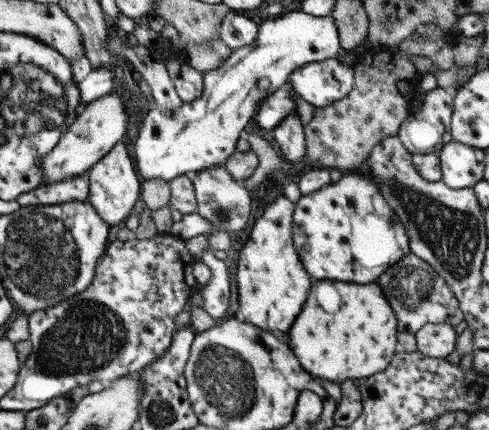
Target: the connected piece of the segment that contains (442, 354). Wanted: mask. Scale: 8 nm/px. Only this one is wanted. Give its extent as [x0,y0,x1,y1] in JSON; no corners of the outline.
[415,323,459,359]

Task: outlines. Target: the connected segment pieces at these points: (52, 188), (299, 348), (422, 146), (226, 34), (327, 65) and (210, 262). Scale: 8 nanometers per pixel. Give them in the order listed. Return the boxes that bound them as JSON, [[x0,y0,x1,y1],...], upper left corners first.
[[16,175,90,207],[288,282,397,382],[398,87,453,154],[218,12,259,50],[288,58,354,108],[198,250,230,320]]

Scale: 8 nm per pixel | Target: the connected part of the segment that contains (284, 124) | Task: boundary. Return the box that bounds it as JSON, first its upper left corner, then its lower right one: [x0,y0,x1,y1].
[273,113,306,164]

